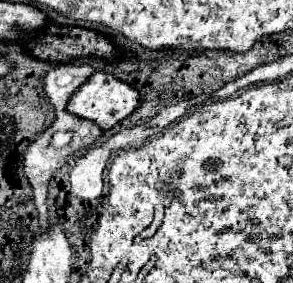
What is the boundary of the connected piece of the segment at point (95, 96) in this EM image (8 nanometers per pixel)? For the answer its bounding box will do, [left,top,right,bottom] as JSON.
[67,72,139,130]

